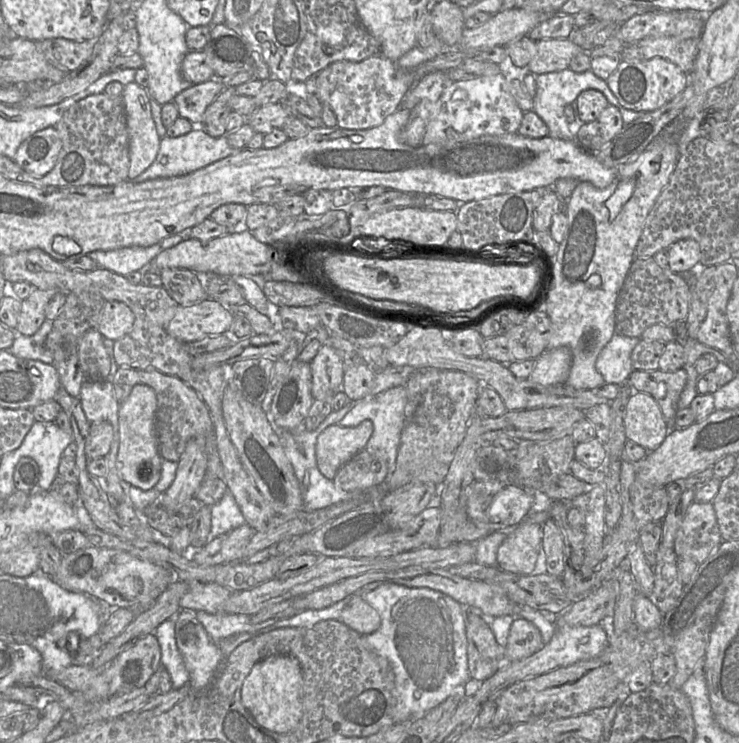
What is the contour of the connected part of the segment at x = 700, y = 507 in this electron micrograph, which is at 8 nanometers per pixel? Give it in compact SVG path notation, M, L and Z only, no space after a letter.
M693 502L687 508L682 524L677 531L673 549L678 558L689 557L700 564L722 541L713 504L711 502Z

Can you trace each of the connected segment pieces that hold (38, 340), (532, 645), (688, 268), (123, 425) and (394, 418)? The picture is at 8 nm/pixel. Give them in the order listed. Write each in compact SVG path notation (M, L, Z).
M46 319L33 335L24 335L14 327L12 332L15 338L7 350L18 358L39 360L46 364L52 364L52 351L45 347L45 340L52 326L53 320Z
M515 618L505 645L506 661L528 657L543 645L540 631L534 624L523 618Z
M693 239L679 240L668 248L668 268L686 278L687 274L699 269L700 260L700 246Z
M137 384L121 403L118 412L119 449L116 468L123 481L143 490L153 488L161 476L162 457L158 452L155 412L157 398L154 390L144 384Z
M393 387L376 396L369 396L368 398L354 402L353 408L337 423L337 425L355 427L366 420L371 421L373 424L373 433L366 446L385 458L389 465L389 472L393 474L400 445L401 432L405 424L404 410L407 403L408 395L406 387Z

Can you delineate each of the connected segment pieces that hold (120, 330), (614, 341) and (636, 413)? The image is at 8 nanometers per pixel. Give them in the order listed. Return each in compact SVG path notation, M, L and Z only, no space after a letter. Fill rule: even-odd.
M106 300L98 318L97 330L113 341L122 338L132 329L135 316L123 302Z
M615 333L602 349L596 360L596 370L606 384L624 385L634 371L631 353L640 338Z
M633 392L628 399L624 429L627 440L648 451L657 449L671 431L657 401L642 392Z

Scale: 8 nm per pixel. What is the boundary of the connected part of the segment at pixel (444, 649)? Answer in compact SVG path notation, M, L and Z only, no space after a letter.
M384 583L359 596L381 617L380 628L364 635L364 639L372 651L390 663L395 680L394 718L398 723L423 717L470 678L462 604L440 591L395 583Z

